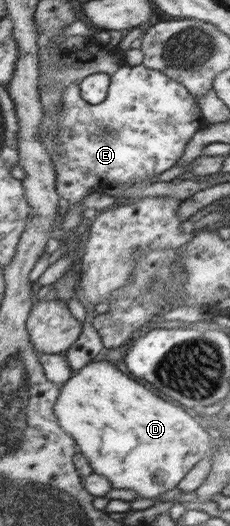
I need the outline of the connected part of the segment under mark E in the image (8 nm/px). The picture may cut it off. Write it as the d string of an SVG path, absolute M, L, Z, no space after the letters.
M123 65L109 76L108 96L98 104L90 104L82 98L80 82L72 84L63 92L59 104L61 127L57 137L45 140L47 150L53 154L57 171L57 193L68 201L69 209L78 205L90 190L99 192L111 184L123 184L152 178L168 170L184 152L184 146L192 135L202 127L201 110L193 94L175 79L150 70L144 66Z

